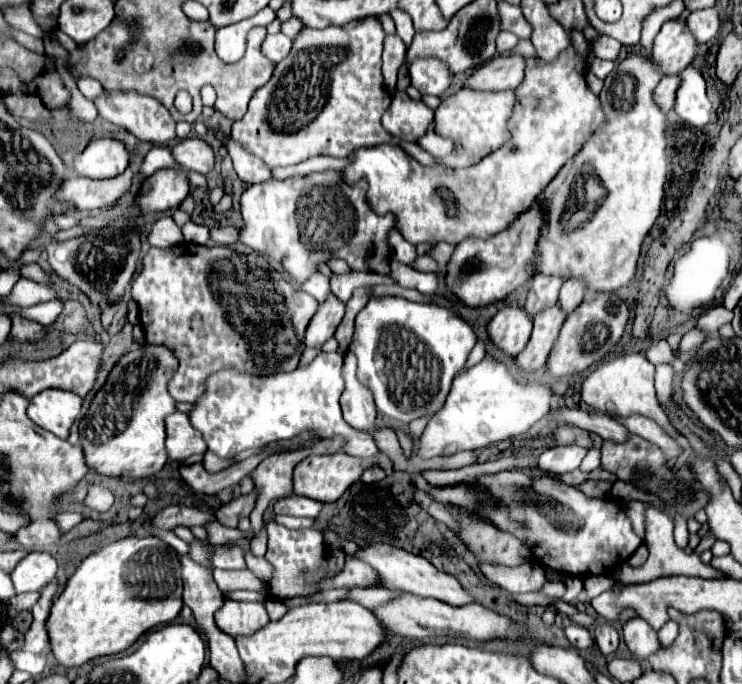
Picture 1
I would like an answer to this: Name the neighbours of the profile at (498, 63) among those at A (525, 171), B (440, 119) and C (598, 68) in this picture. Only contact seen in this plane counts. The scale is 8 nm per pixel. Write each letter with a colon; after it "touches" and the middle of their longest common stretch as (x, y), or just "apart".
A: touches (523, 74)
B: touches (485, 91)
C: apart

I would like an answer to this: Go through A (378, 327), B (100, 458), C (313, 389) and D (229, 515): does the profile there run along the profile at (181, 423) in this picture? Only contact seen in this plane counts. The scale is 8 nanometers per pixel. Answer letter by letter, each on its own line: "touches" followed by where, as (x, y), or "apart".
A: apart
B: touches (165, 435)
C: touches (197, 430)
D: apart

